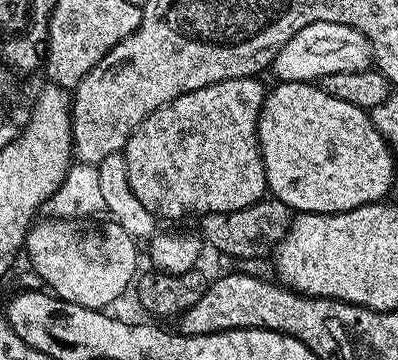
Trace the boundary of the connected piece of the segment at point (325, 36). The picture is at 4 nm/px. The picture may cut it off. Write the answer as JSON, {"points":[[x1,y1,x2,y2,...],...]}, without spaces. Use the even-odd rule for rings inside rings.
{"points":[[321,21,305,25,301,33,293,33,293,37,289,37,289,41,271,62,270,70,275,71,276,80,284,83,310,83,321,81,333,73,366,71,372,63,371,46,362,33,344,23]]}

